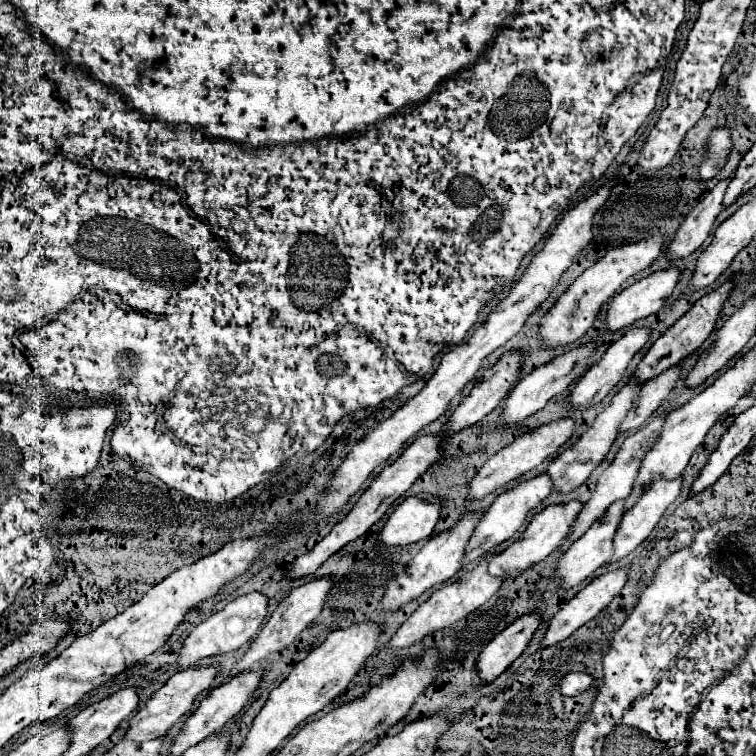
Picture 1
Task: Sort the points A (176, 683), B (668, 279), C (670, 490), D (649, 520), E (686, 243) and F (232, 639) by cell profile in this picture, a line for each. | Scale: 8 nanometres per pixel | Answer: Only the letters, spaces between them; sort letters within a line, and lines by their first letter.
A
B
C D
E
F

